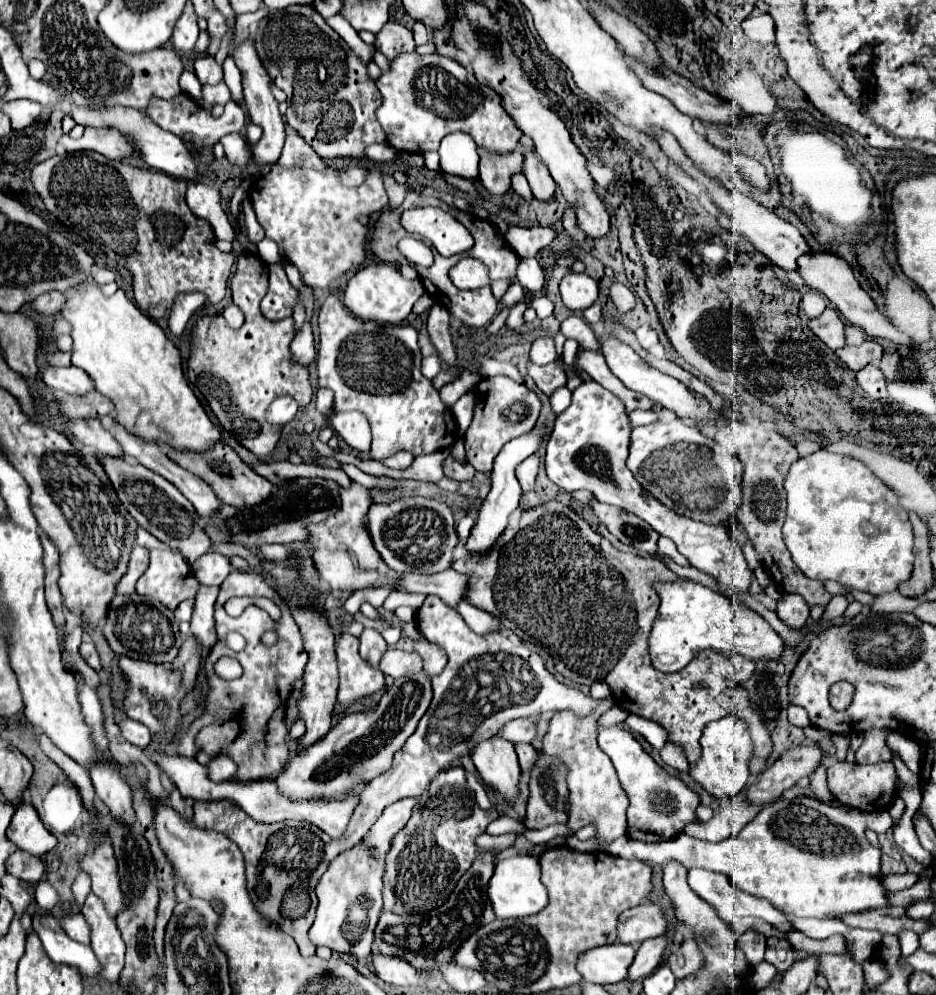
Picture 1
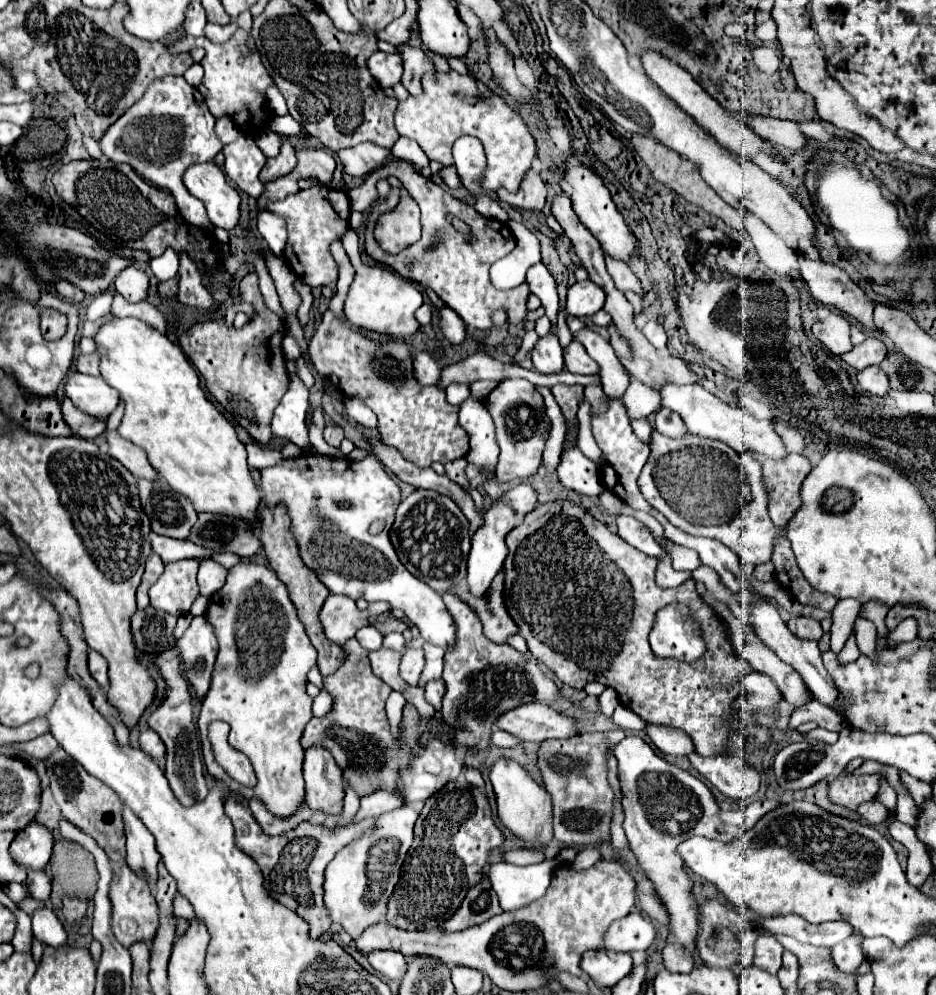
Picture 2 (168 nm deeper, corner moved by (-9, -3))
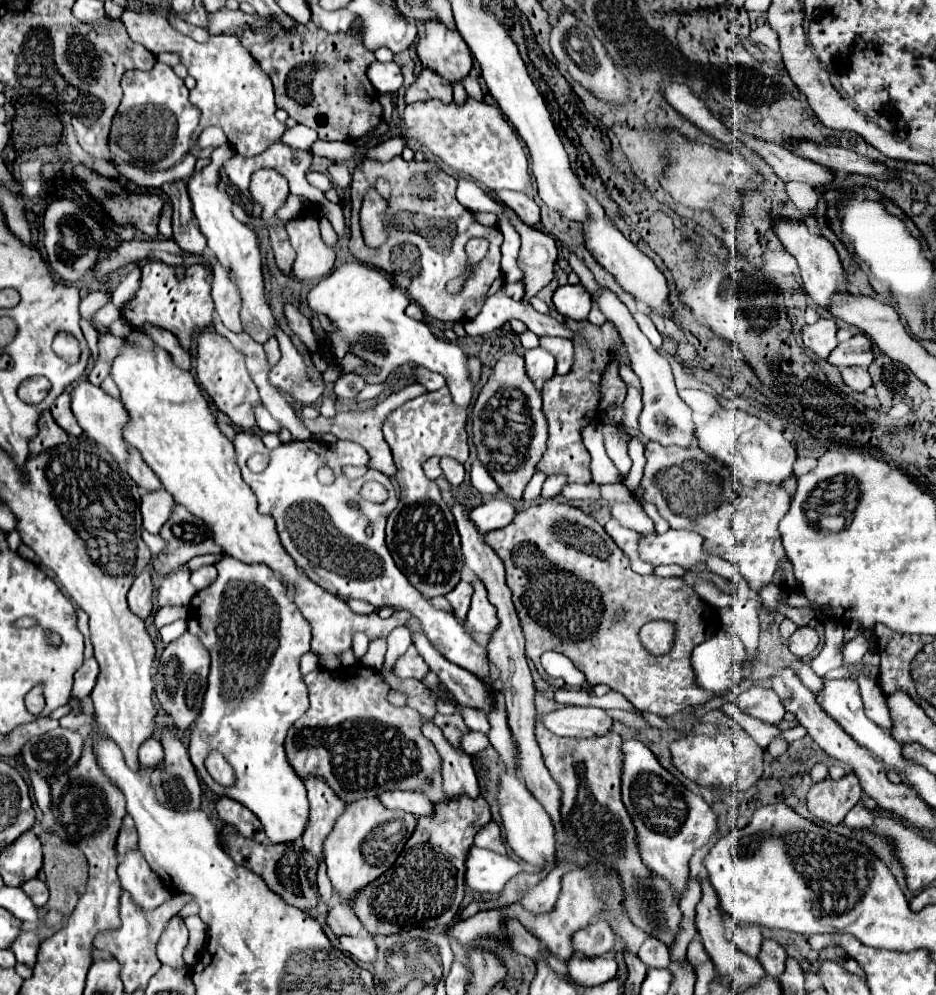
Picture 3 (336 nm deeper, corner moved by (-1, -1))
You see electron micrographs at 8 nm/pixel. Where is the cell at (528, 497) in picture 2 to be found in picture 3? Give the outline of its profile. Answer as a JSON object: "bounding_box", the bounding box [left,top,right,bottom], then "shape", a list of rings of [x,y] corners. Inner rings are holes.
{"bounding_box":[470,497,516,535],"shape":[[[494,497],[482,503],[480,507],[472,509],[470,515],[472,515],[472,521],[476,521],[476,527],[482,531],[482,535],[486,535],[488,531],[510,525],[516,517],[516,507],[506,499]]]}

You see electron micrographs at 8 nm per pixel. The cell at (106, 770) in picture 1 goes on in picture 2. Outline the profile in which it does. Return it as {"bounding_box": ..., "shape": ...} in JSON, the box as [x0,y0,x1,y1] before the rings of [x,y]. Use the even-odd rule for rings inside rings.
{"bounding_box":[124,805,160,883],"shape":[[[124,805],[124,823],[126,823],[126,865],[132,871],[140,871],[146,875],[148,883],[156,883],[156,865],[160,855],[154,845],[152,833],[144,827],[144,823]]]}

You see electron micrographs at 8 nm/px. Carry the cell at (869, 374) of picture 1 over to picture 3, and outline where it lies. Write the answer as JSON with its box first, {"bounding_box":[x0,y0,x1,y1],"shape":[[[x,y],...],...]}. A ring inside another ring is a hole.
{"bounding_box":[842,367,872,391],"shape":[[[844,367],[842,369],[842,379],[854,391],[866,391],[868,387],[872,387],[870,373],[864,367]]]}

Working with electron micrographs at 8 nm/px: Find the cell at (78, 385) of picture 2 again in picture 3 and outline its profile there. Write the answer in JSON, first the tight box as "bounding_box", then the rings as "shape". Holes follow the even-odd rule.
{"bounding_box":[70,379,128,463],"shape":[[[80,379],[74,383],[74,387],[70,389],[70,397],[72,397],[72,413],[78,419],[78,425],[84,429],[84,433],[96,443],[104,445],[118,463],[124,463],[128,459],[128,451],[122,439],[122,427],[128,421],[128,413],[124,411],[120,399],[110,397],[106,391],[102,391],[100,387],[92,385],[86,379]]]}

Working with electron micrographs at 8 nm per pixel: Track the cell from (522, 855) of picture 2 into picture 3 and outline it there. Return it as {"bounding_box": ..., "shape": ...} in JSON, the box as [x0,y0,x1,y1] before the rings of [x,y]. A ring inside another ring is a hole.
{"bounding_box":[474,820,506,855],"shape":[[[493,820],[488,825],[484,825],[484,829],[480,829],[480,833],[476,833],[474,845],[482,847],[482,849],[496,851],[500,855],[506,855],[506,847],[502,843],[501,830]]]}

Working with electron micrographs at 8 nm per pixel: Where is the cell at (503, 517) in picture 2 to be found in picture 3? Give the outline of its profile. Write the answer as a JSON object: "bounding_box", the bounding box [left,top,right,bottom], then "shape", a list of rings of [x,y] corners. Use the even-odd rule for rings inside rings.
{"bounding_box":[468,579,496,639],"shape":[[[482,579],[472,581],[474,595],[472,595],[472,605],[468,611],[468,629],[472,629],[478,637],[488,639],[492,635],[492,629],[496,629],[496,607],[488,601],[486,589]]]}

